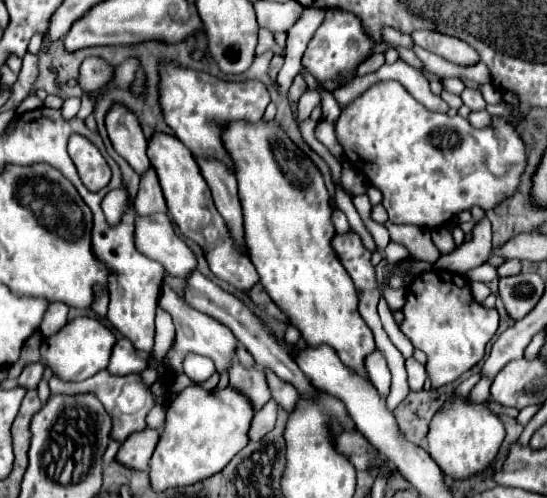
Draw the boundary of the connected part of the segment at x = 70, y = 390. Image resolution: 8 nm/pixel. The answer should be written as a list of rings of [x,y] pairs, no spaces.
[[[103,370],[87,380],[81,380],[81,382],[67,382],[67,380],[61,380],[59,376],[51,376],[49,380],[49,388],[51,388],[51,394],[83,394],[83,392],[95,392],[99,396],[99,400],[103,402],[103,406],[107,408],[107,412],[111,412],[115,424],[113,424],[113,440],[127,440],[127,436],[131,432],[137,432],[137,430],[143,430],[145,426],[141,426],[145,422],[145,416],[147,412],[153,408],[153,394],[151,394],[151,386],[139,376],[139,374],[127,374],[127,376],[117,376],[117,374],[111,374],[109,370]]]

